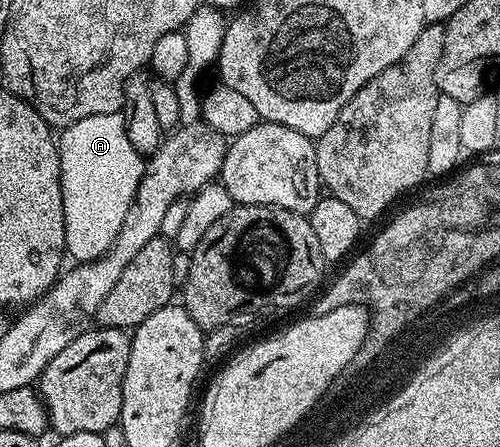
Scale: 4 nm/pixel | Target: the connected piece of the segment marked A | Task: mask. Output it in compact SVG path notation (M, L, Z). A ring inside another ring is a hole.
M123 112L90 115L90 119L78 119L78 123L68 125L59 134L58 148L62 211L66 223L64 248L73 262L97 261L114 243L118 231L122 231L126 211L130 211L130 207L136 202L138 183L144 174L145 158L140 150L134 147L134 143L130 143L130 135L126 135Z

